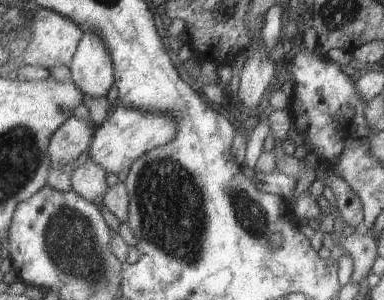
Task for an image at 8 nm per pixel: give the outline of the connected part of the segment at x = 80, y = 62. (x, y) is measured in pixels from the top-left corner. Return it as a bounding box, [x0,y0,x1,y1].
[69,28,115,96]

